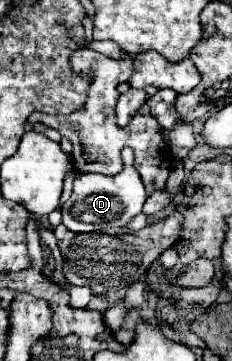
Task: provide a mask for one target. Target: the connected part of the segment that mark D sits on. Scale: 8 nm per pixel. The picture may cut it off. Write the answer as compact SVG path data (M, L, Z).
M125 166L115 176L103 174L77 174L71 198L61 206L63 224L71 232L103 232L113 226L125 226L135 214L141 212L147 200L145 186L133 166Z

